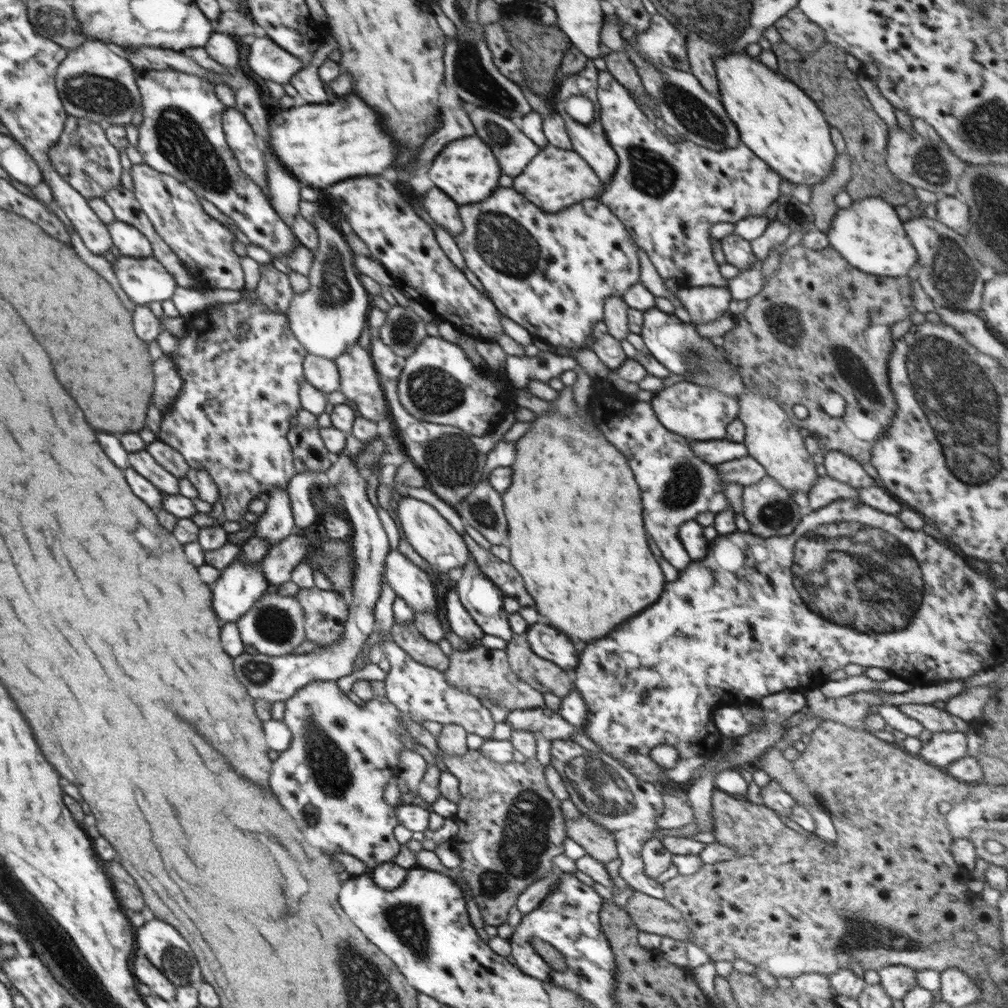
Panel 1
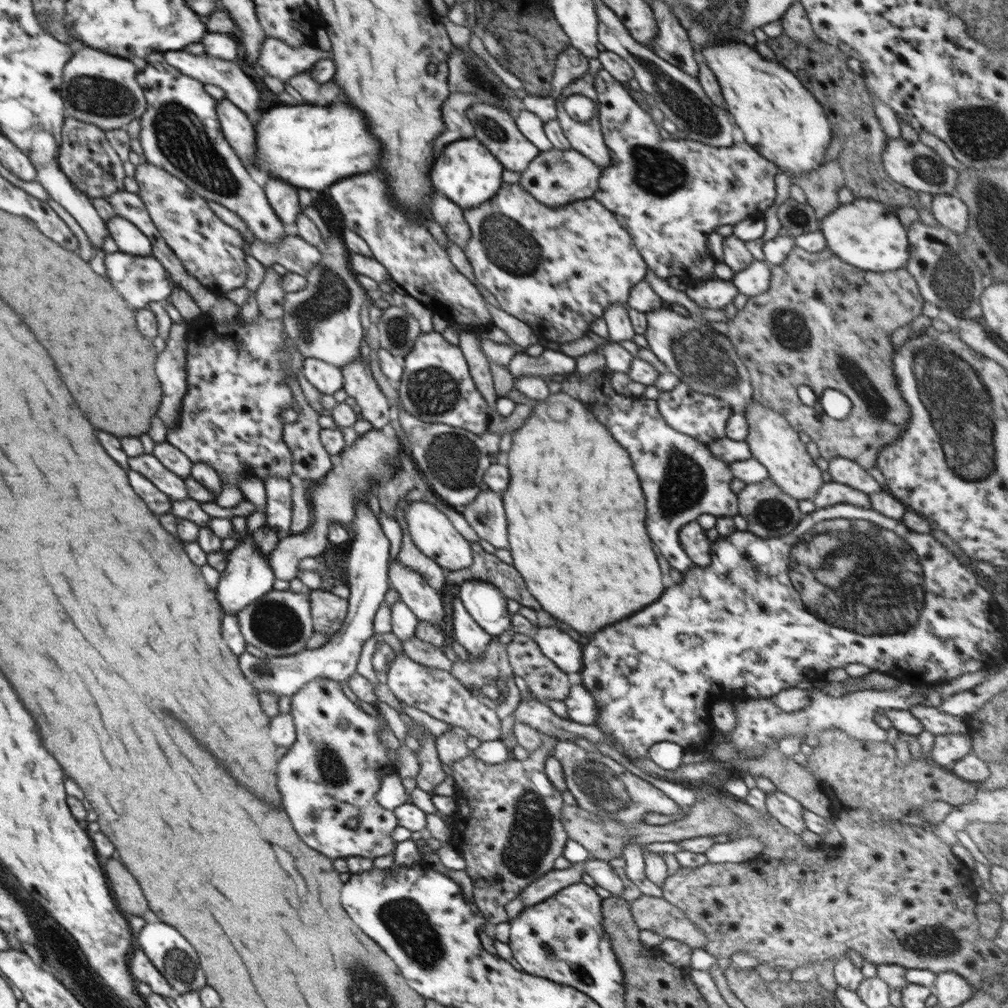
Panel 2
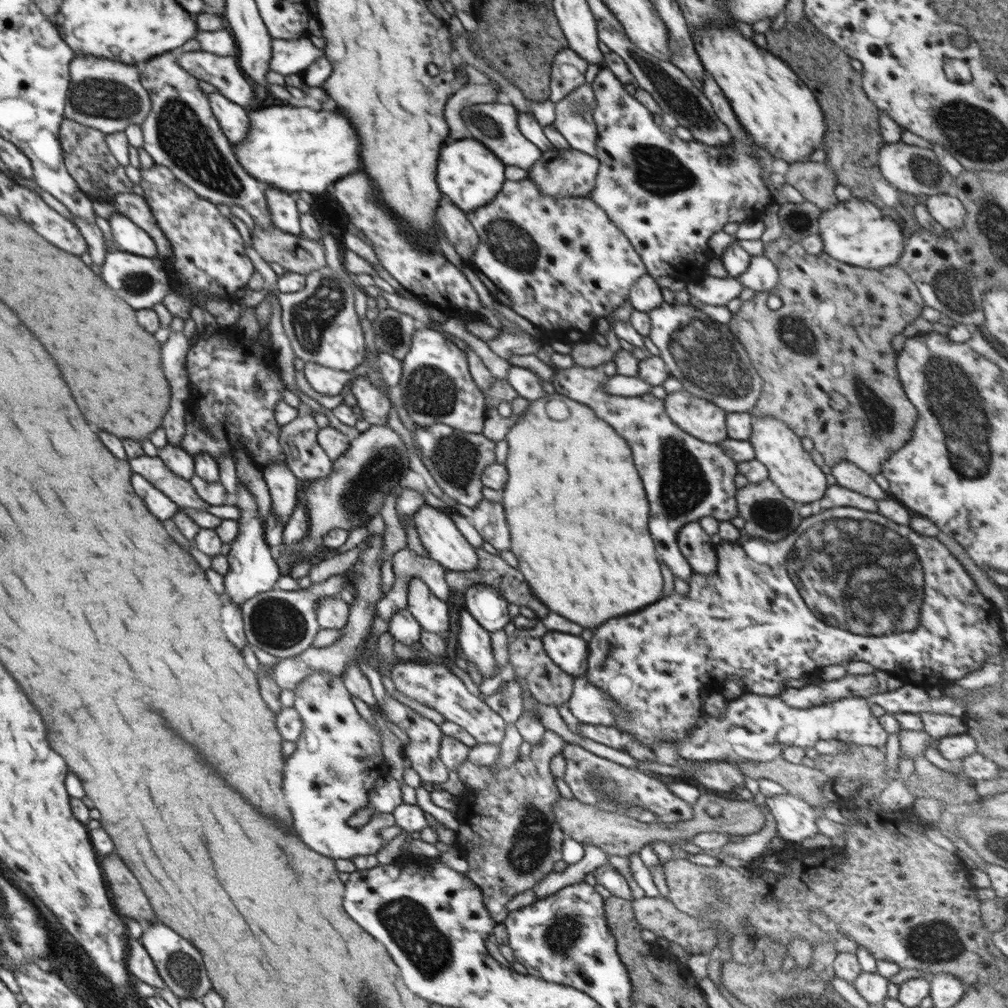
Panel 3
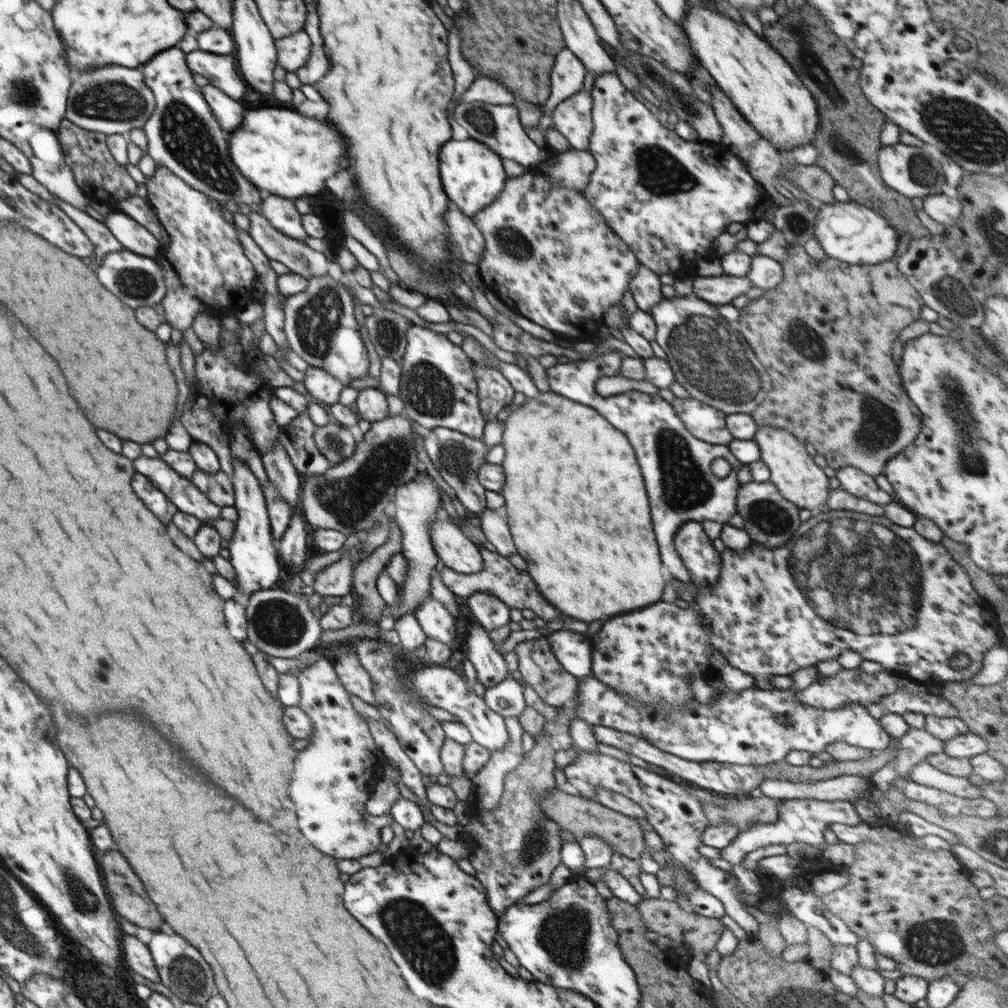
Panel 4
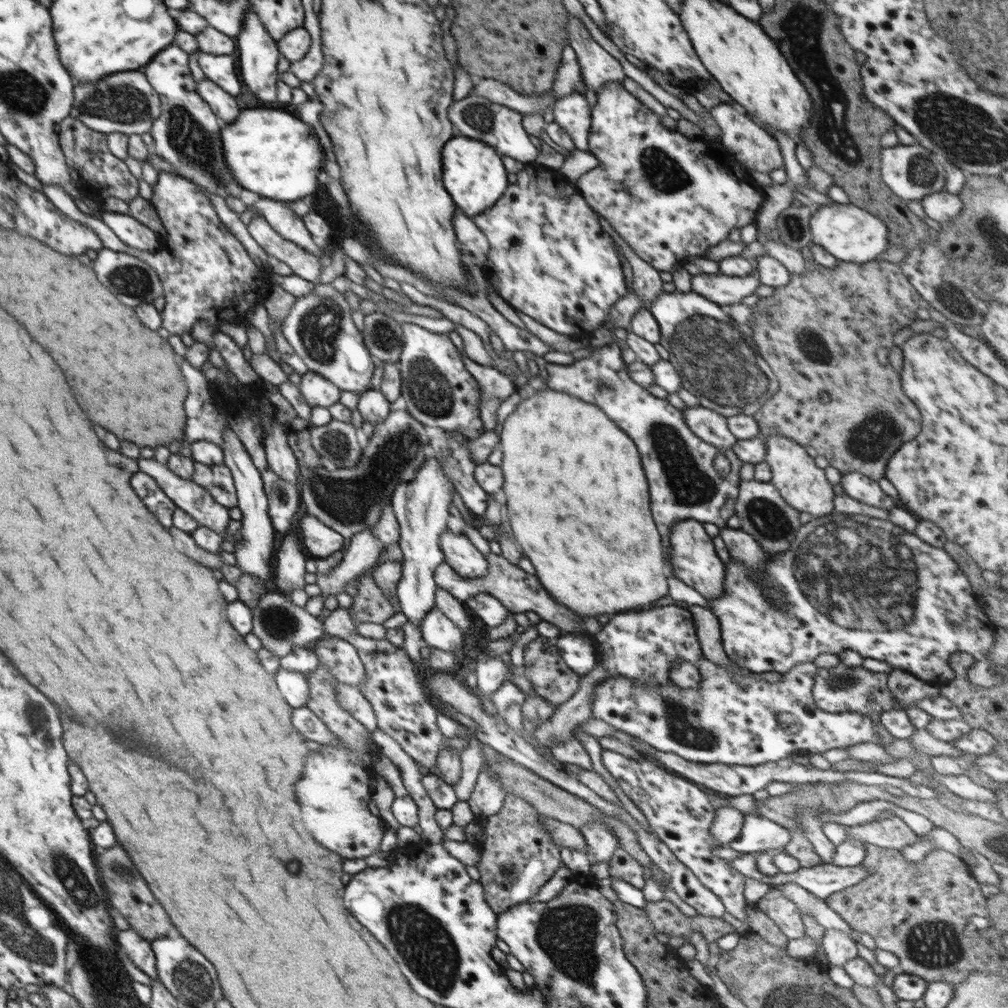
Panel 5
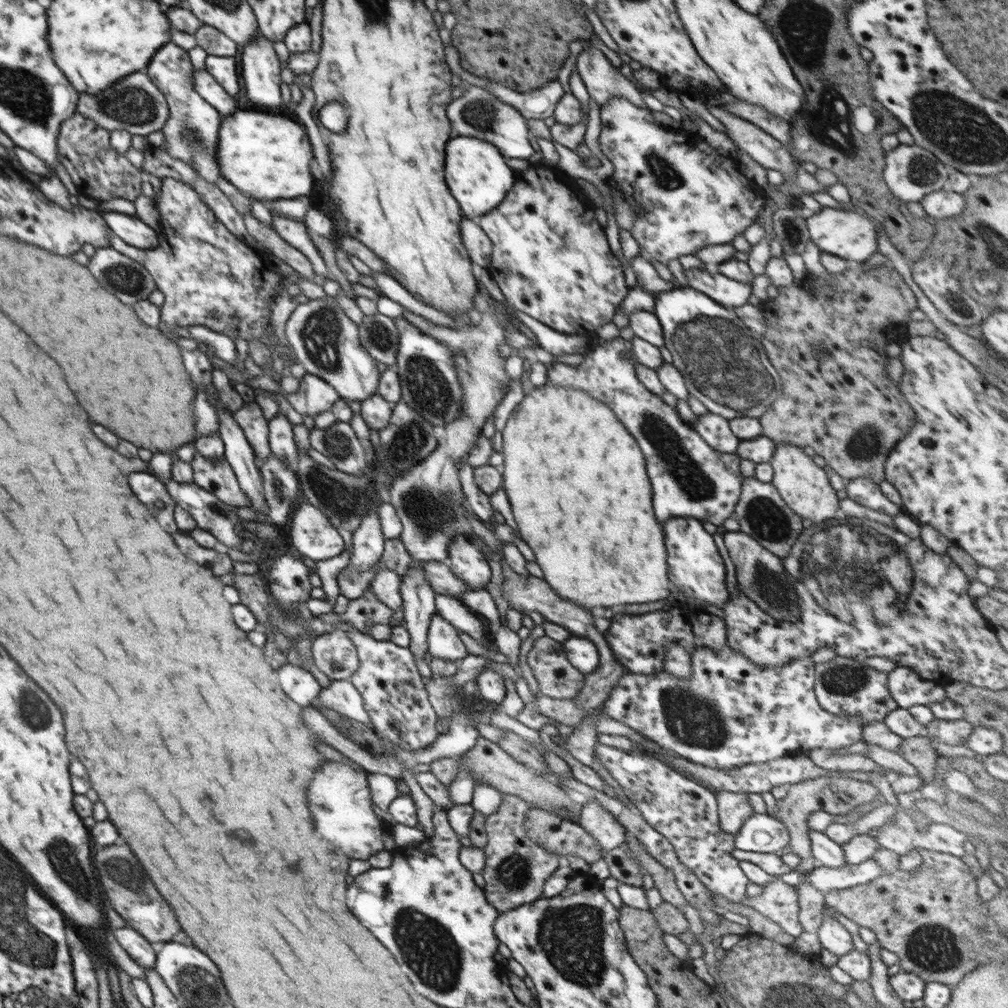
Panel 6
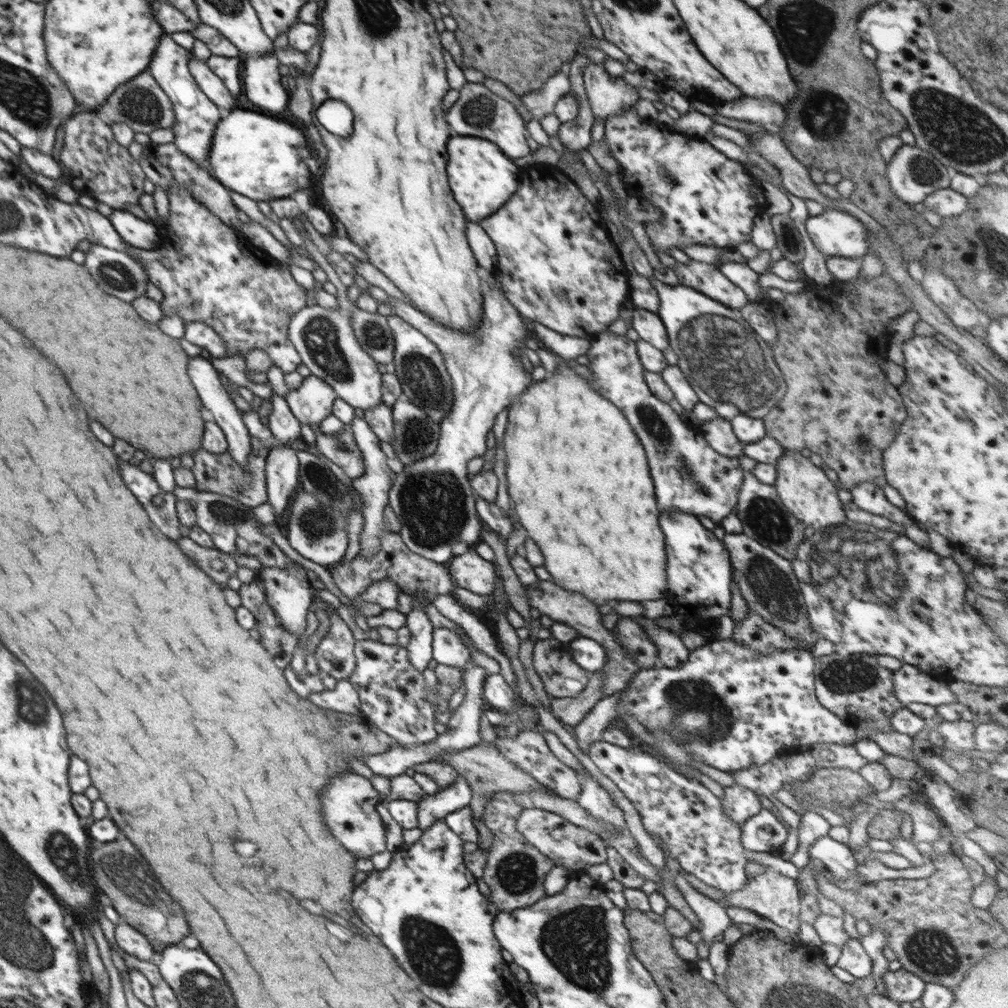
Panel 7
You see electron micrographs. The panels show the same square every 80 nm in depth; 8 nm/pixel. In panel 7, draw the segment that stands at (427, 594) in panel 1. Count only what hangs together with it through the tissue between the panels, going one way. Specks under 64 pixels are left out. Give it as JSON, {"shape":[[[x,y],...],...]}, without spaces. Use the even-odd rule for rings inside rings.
{"shape":[[[434,628],[432,657],[436,662],[464,669],[471,662],[471,653],[458,634],[448,628]]]}

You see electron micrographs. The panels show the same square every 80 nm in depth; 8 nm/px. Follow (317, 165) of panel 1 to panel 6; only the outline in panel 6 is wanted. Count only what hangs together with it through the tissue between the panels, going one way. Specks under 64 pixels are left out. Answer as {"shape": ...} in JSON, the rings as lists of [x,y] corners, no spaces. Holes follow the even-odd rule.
{"shape":[[[248,110],[223,117],[218,134],[218,165],[222,177],[261,202],[309,196],[314,186],[314,180],[308,178],[312,152],[308,152],[306,130],[298,122],[301,121]]]}

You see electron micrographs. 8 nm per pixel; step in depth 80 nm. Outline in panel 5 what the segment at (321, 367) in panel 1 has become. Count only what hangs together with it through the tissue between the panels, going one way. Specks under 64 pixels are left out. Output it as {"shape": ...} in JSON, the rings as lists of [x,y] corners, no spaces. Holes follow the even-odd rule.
{"shape":[[[309,370],[301,376],[299,389],[310,407],[328,408],[340,400],[341,390],[327,378],[314,371]]]}

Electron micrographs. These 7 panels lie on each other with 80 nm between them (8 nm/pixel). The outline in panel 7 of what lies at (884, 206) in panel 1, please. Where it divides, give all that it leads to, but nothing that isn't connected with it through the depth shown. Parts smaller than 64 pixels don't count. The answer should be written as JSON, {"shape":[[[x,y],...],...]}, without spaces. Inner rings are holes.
{"shape":[[[825,210],[819,216],[808,217],[805,227],[814,246],[827,257],[860,259],[869,252],[868,229],[860,220],[846,212]]]}

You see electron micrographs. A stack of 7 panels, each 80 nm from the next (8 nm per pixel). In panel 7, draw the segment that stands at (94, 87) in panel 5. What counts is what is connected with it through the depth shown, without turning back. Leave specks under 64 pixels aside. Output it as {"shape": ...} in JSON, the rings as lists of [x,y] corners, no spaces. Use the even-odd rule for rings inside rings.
{"shape":[[[148,71],[141,72],[137,77],[121,84],[108,97],[108,100],[104,104],[97,106],[97,108],[80,107],[83,110],[82,112],[92,112],[97,115],[106,114],[108,122],[127,124],[134,133],[150,134],[159,128],[172,129],[174,121],[177,119],[170,97],[167,96],[163,88]]]}

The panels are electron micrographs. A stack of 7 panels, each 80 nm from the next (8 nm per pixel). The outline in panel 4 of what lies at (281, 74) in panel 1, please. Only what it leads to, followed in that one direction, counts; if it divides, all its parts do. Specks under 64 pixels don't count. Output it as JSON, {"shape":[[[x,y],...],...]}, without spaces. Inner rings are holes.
{"shape":[[[304,29],[275,41],[277,48],[277,64],[282,65],[288,73],[305,63],[310,56],[310,37]]]}

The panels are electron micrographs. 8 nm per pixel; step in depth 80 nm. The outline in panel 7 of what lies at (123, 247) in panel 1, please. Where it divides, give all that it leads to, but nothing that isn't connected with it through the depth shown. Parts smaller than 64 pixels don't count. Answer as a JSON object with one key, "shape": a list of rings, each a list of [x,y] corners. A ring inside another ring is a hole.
{"shape":[[[115,210],[109,217],[118,234],[132,247],[150,250],[161,241],[154,223],[128,211]]]}

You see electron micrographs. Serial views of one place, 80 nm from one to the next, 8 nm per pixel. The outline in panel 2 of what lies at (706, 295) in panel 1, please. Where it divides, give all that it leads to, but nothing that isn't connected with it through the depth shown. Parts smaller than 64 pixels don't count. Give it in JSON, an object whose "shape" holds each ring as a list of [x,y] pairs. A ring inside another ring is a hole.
{"shape":[[[721,279],[699,282],[687,287],[685,293],[702,308],[724,309],[739,293],[732,281]]]}

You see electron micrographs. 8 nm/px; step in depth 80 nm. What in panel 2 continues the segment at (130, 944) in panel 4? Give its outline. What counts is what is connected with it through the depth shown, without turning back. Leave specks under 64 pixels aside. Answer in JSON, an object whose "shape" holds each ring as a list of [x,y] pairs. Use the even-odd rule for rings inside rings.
{"shape":[[[137,939],[136,944],[133,944],[132,953],[128,961],[129,971],[133,974],[133,977],[148,984],[154,993],[164,998],[175,994],[168,981],[160,974],[160,971],[150,962],[145,952],[139,947]]]}

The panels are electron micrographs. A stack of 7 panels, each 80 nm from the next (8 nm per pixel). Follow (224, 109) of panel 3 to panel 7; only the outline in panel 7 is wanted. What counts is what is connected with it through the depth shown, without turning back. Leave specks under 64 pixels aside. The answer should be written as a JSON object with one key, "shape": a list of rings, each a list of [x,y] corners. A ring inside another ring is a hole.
{"shape":[[[194,53],[189,56],[189,71],[194,77],[199,89],[212,101],[220,110],[232,108],[234,100],[226,85],[212,72],[206,61],[197,59]]]}

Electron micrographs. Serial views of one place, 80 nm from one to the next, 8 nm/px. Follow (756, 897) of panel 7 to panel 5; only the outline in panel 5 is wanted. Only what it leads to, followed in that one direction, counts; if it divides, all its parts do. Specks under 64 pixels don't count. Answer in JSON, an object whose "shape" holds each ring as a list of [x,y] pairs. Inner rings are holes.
{"shape":[[[771,886],[767,894],[755,904],[757,909],[765,912],[790,939],[805,935],[805,924],[796,904],[782,894],[777,886]]]}

